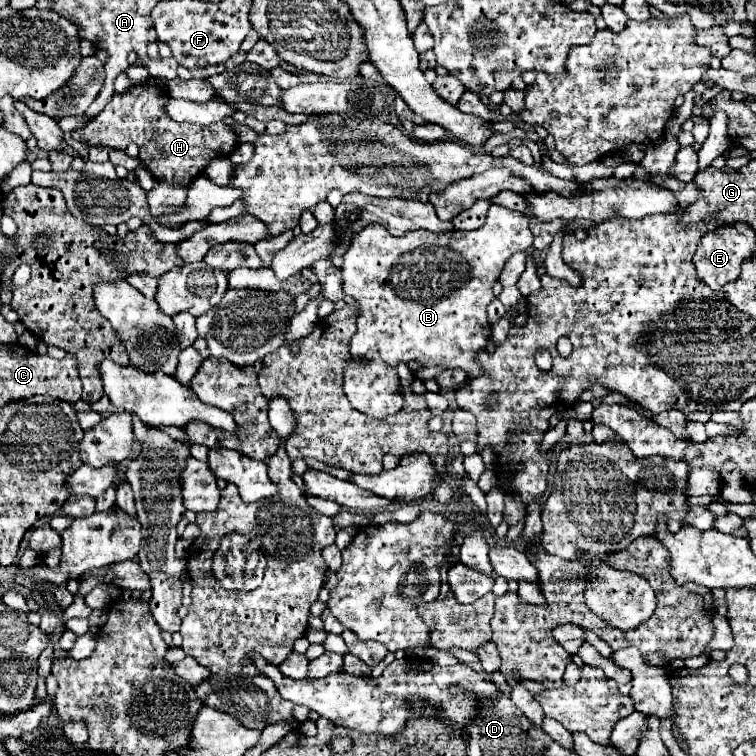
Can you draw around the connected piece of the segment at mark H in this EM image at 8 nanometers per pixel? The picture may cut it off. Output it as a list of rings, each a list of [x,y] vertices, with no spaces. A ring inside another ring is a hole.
[[[148,80],[140,86],[130,88],[124,96],[116,94],[96,118],[86,122],[84,128],[74,130],[72,138],[90,146],[104,146],[116,150],[124,150],[128,142],[134,142],[140,148],[140,160],[144,168],[156,180],[188,186],[192,178],[196,178],[212,158],[222,158],[232,154],[236,150],[238,140],[230,126],[226,126],[224,130],[222,122],[214,126],[174,122],[162,110],[164,100],[168,100],[166,90]]]

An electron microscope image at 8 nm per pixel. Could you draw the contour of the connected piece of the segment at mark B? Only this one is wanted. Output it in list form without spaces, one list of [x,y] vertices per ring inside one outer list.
[[[492,204],[488,210],[486,224],[472,232],[428,232],[414,230],[402,238],[392,236],[380,224],[370,224],[358,232],[344,254],[342,278],[344,294],[352,296],[360,304],[358,330],[350,340],[350,364],[344,370],[344,394],[350,404],[372,416],[386,418],[396,414],[404,406],[400,381],[396,378],[396,366],[400,362],[422,360],[424,366],[442,364],[446,368],[460,368],[470,378],[480,374],[480,364],[476,364],[476,352],[484,350],[490,338],[490,324],[486,318],[488,304],[496,298],[492,294],[492,284],[498,280],[506,260],[532,244],[532,232],[528,228],[528,218],[520,212],[506,210]]]

